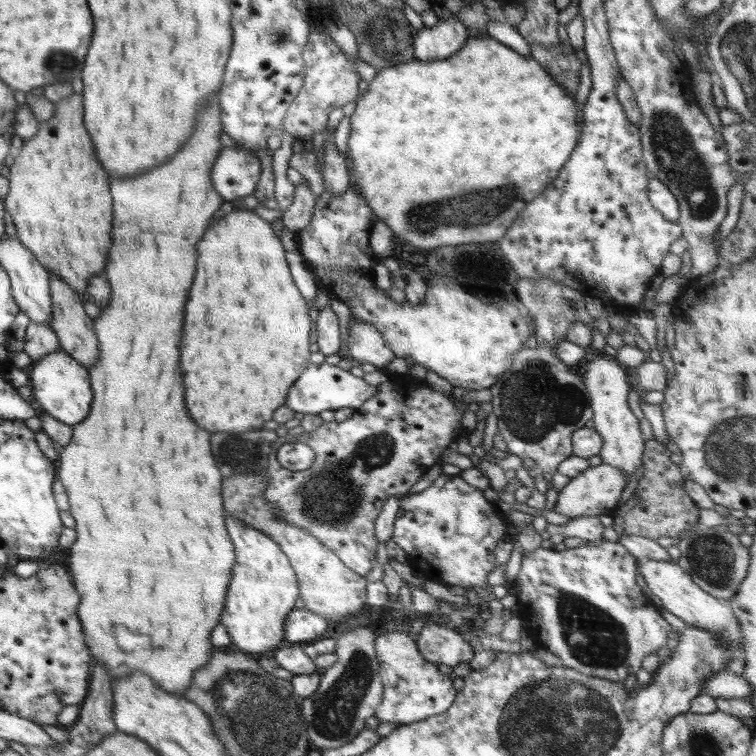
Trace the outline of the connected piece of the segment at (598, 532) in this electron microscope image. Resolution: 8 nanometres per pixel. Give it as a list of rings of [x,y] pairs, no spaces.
[[[584,515],[570,519],[565,525],[554,525],[548,523],[546,527],[545,536],[553,534],[562,534],[564,538],[578,537],[585,538],[593,542],[602,538],[605,526],[600,522],[599,515]]]

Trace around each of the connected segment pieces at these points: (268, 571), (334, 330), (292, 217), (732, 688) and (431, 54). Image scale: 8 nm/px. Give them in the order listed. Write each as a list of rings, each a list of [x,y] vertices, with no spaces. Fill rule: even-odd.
[[[226,515],[225,522],[235,548],[235,562],[226,592],[226,606],[222,609],[219,622],[227,629],[232,643],[238,647],[240,652],[261,656],[262,653],[275,651],[287,644],[283,638],[285,619],[300,601],[297,577],[289,559],[282,552],[280,545],[272,540],[272,537],[262,533],[261,530],[250,527],[246,521],[240,521],[232,515]]]
[[[330,306],[322,307],[316,320],[316,344],[319,346],[319,351],[325,356],[340,353],[342,334],[336,313]]]
[[[300,183],[294,186],[294,198],[291,206],[283,212],[284,227],[294,234],[306,231],[313,218],[315,196],[310,190],[309,183]]]
[[[722,669],[710,674],[710,678],[704,680],[702,684],[703,694],[718,698],[751,698],[752,688],[748,686],[746,678],[737,675],[729,669]]]
[[[458,16],[439,21],[417,32],[412,44],[414,59],[432,62],[447,59],[470,39],[467,26]]]

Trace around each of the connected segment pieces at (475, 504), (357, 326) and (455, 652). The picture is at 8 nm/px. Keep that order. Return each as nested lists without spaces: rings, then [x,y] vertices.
[[[442,474],[424,491],[404,495],[399,500],[399,505],[404,514],[395,520],[390,539],[405,550],[407,560],[412,566],[418,568],[427,580],[446,587],[485,587],[486,577],[498,567],[494,556],[498,540],[506,541],[511,538],[507,517],[497,508],[496,501],[488,501],[482,490],[468,484],[459,475]]]
[[[350,319],[349,322],[346,336],[346,344],[350,348],[348,357],[364,364],[366,368],[376,366],[376,370],[385,369],[395,354],[387,347],[382,333],[374,325],[360,319]]]
[[[428,623],[420,630],[415,644],[422,658],[428,662],[452,668],[460,663],[470,664],[475,653],[472,642],[464,639],[461,632],[450,624],[444,628]]]

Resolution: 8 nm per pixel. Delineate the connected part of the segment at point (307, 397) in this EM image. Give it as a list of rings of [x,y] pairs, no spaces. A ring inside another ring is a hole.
[[[309,365],[298,381],[296,381],[286,395],[286,406],[294,412],[302,414],[320,414],[324,410],[335,411],[338,408],[352,407],[357,409],[365,400],[376,394],[378,387],[366,383],[362,377],[353,375],[350,371],[342,370],[336,365]]]

